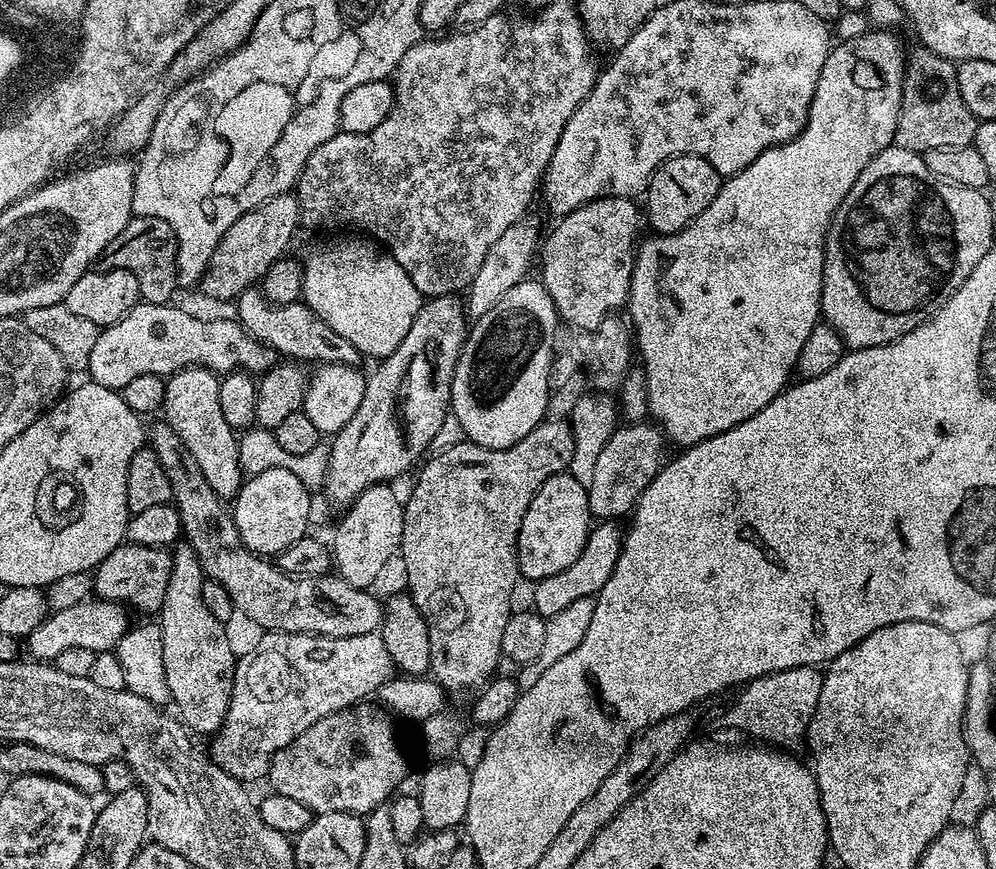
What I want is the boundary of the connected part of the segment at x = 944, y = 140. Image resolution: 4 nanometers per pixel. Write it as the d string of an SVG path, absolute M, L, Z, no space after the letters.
M916 46L913 52L911 49L904 65L904 89L895 147L922 154L937 146L966 146L975 141L977 123L976 115L968 109L966 102L962 102L956 64L923 46Z

